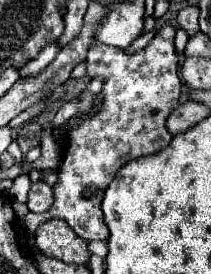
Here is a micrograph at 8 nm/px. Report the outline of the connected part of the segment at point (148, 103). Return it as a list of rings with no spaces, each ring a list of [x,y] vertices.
[[[166,23],[156,37],[138,53],[106,47],[96,43],[86,57],[86,75],[102,77],[100,109],[88,117],[72,121],[68,129],[66,149],[62,153],[58,181],[54,185],[54,203],[44,213],[28,213],[22,225],[28,233],[36,233],[38,225],[48,219],[64,219],[80,237],[88,241],[108,239],[110,231],[102,217],[102,195],[114,175],[132,159],[154,155],[164,149],[172,135],[166,129],[166,117],[178,105],[180,77],[178,55],[174,51],[174,27]]]

